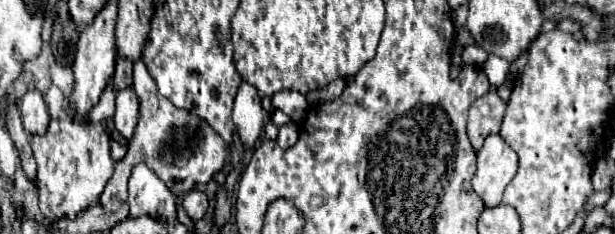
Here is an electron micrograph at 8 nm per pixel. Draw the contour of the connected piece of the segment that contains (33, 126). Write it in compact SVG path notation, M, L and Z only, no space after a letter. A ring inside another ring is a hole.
M38 90L26 92L26 96L20 100L20 114L22 114L24 130L28 134L46 134L50 124L50 114Z

